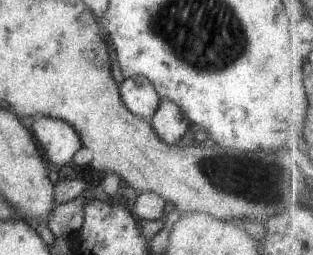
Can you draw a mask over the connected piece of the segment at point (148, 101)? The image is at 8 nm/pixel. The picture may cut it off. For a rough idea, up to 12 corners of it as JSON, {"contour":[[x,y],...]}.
{"contour":[[143,75],[118,85],[125,108],[148,121],[160,96]]}

